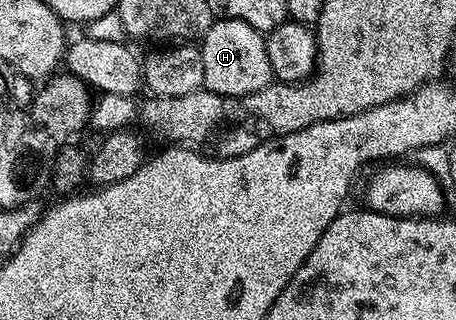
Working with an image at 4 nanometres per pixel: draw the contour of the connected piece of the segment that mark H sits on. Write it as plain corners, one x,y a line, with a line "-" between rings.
217,18
198,43
203,64
204,87
225,97
259,96
259,91
274,79
270,69
270,57
266,57
264,40
262,32
254,29
254,25
246,25
246,21

